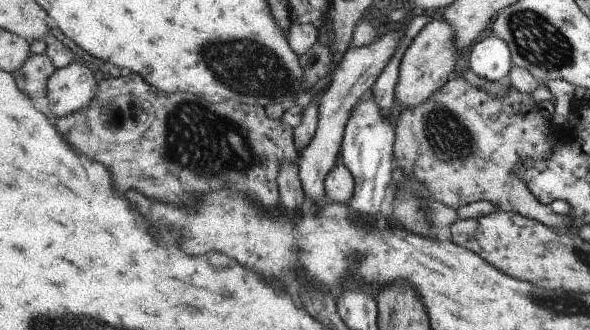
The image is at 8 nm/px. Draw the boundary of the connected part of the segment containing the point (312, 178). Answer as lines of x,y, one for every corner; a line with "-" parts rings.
393,30
393,32
387,32
385,36
375,39
373,44
348,47
334,69
330,85
319,98
318,128
315,131
314,140
301,152
301,156
297,160
301,186
304,196
307,196
309,200
321,204
327,198
325,180
339,162
343,134
346,130
347,120
351,116
351,110
362,97
371,92
371,86
375,84
375,80
379,78
383,68
393,58
397,44
399,44
399,36
401,36
401,31

